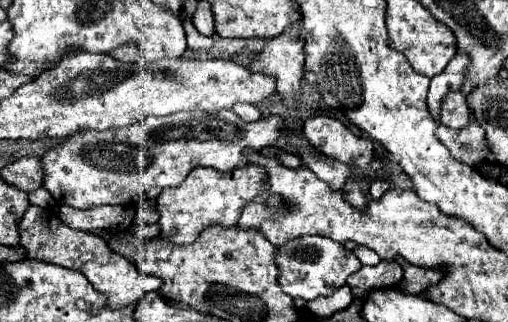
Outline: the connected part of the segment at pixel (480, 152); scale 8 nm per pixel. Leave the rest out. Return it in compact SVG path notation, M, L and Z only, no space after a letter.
M471 119L465 129L451 129L439 125L437 137L453 153L453 157L459 159L459 163L465 163L469 167L487 163L491 157L483 129L479 127L479 123L475 123L475 119Z

